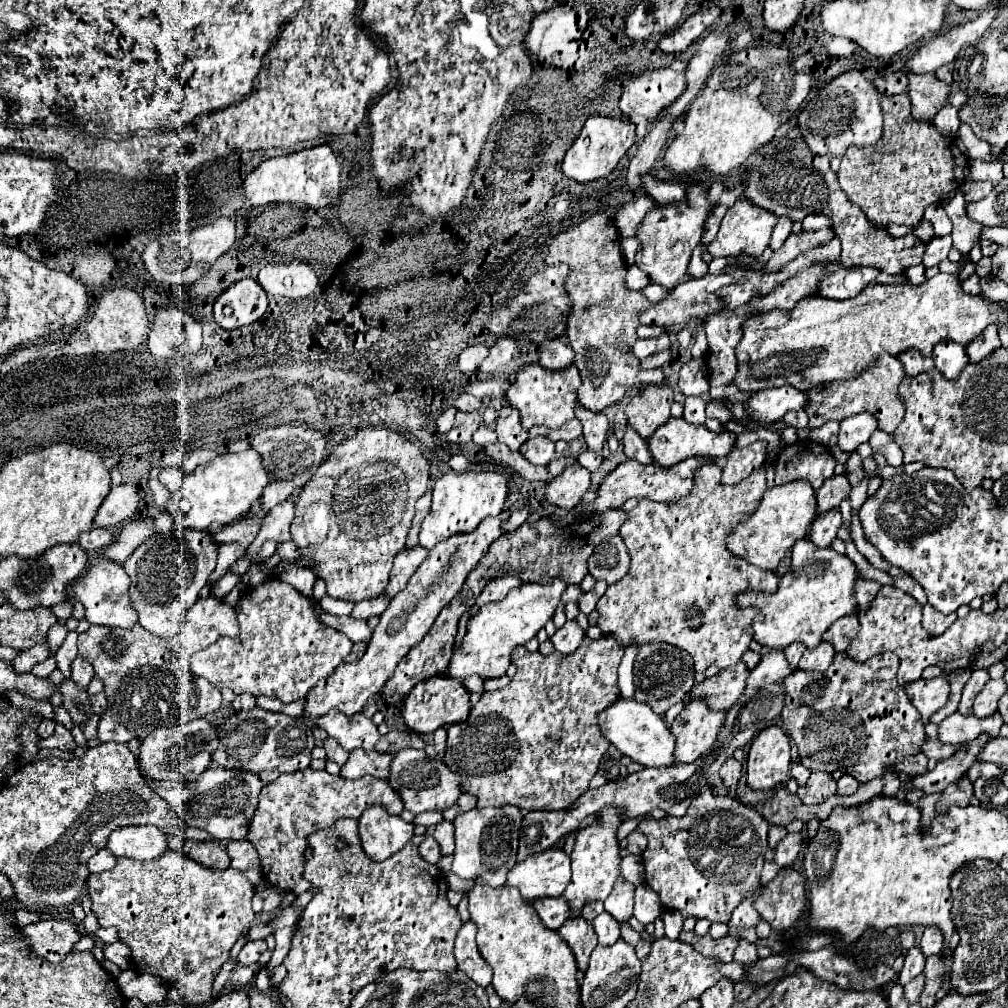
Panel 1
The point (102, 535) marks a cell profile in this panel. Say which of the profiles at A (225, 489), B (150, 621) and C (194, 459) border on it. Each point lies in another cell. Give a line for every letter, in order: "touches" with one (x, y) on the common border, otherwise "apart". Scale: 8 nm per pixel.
A: apart
B: apart
C: apart

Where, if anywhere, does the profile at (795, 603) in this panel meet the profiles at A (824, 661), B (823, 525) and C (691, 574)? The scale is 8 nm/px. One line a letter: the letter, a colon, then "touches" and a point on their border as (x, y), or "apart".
A: touches (814, 647)
B: touches (818, 545)
C: touches (751, 606)

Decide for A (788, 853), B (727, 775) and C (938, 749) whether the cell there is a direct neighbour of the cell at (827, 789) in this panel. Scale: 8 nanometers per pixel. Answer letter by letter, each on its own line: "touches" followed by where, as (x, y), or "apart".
A: apart
B: apart
C: apart

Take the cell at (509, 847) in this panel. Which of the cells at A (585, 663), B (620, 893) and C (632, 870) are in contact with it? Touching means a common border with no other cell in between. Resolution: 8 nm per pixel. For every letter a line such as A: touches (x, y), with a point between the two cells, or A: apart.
A: touches (501, 807)
B: apart
C: apart

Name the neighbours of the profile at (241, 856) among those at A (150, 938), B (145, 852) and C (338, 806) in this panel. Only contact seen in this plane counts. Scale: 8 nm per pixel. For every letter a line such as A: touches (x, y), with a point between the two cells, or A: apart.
A: touches (236, 869)
B: apart
C: touches (255, 849)

